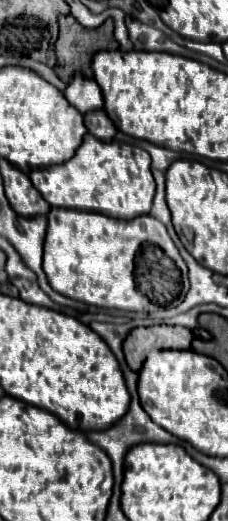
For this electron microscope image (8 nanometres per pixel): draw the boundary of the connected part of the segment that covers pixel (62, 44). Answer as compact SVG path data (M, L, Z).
M61 16L59 38L55 42L55 74L63 82L69 82L75 74L93 78L91 58L95 52L107 48L119 48L117 40L113 38L113 20L107 20L95 30L87 30L73 16Z

